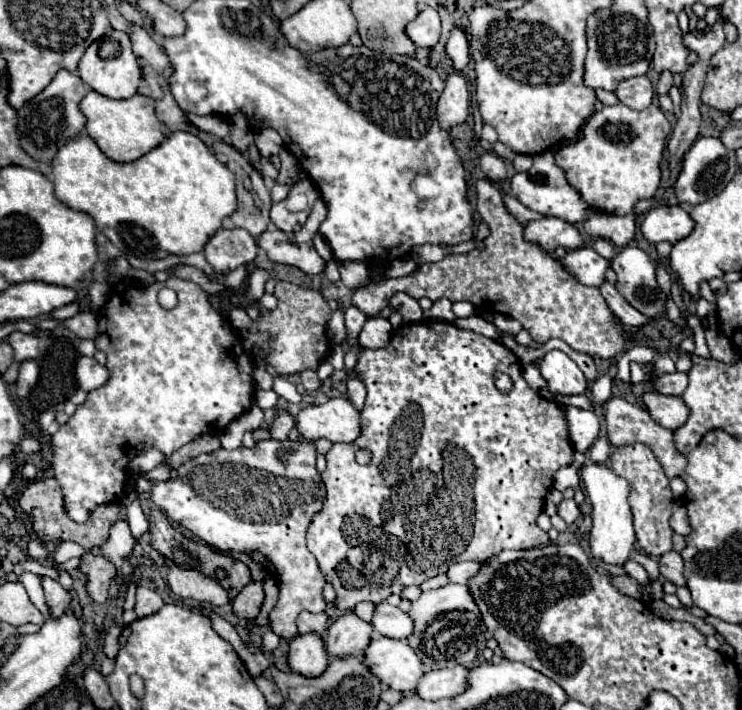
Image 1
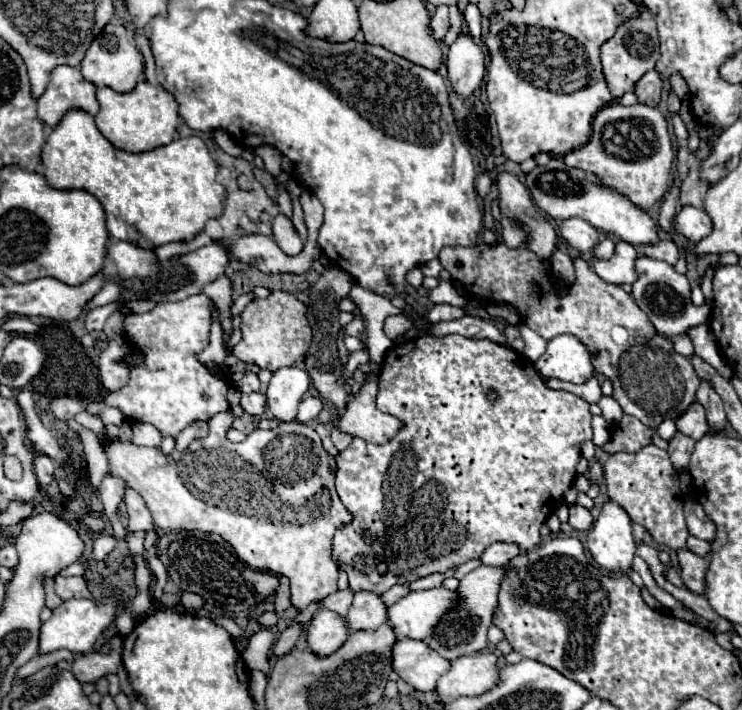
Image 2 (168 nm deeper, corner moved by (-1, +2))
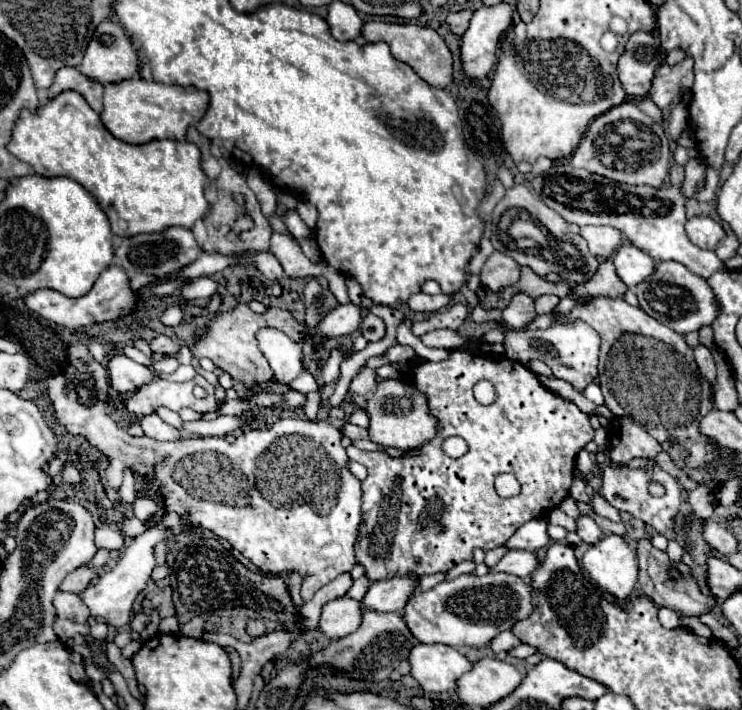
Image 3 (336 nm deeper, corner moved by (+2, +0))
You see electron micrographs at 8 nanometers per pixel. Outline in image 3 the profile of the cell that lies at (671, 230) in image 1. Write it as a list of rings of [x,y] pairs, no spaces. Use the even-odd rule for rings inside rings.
[[[705,215],[691,217],[685,225],[685,231],[687,237],[701,249],[717,249],[717,245],[725,239],[725,229],[721,223]]]

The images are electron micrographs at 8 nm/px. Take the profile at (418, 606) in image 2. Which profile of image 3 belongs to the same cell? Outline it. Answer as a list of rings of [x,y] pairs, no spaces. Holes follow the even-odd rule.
[[[491,571],[483,577],[475,573],[465,573],[411,597],[403,609],[403,617],[419,643],[445,643],[451,647],[467,645],[467,647],[481,649],[481,647],[487,647],[501,631],[509,631],[517,621],[523,621],[525,617],[529,617],[529,613],[533,613],[531,599],[533,599],[533,589],[529,589],[527,577],[523,579],[523,577],[513,577],[511,573],[491,573]]]

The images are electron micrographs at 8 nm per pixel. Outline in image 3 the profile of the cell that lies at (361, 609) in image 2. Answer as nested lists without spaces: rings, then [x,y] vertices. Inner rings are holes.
[[[391,577],[389,581],[375,581],[367,591],[363,605],[379,613],[403,611],[417,585],[419,577]]]

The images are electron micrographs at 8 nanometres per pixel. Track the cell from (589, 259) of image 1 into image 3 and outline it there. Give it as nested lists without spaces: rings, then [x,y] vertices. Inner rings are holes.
[[[627,243],[619,247],[619,251],[613,257],[613,263],[617,267],[617,275],[625,281],[627,287],[635,287],[647,277],[655,273],[655,259],[649,257],[645,251],[637,249],[635,245]]]

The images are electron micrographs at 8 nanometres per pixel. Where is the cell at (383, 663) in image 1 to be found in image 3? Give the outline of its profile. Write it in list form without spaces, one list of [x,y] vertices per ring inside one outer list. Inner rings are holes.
[[[417,643],[411,653],[411,675],[425,691],[457,691],[457,679],[473,669],[473,663],[449,645]]]

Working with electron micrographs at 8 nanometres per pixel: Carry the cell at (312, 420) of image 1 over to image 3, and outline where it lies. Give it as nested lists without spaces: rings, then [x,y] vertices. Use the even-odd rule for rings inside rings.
[[[401,379],[381,381],[367,403],[367,415],[371,421],[369,439],[379,445],[407,451],[407,449],[425,445],[437,433],[437,417],[429,413],[429,401],[425,401],[425,393],[421,393],[419,389],[413,389],[409,381],[401,381]],[[387,401],[391,401],[391,413],[387,409]]]

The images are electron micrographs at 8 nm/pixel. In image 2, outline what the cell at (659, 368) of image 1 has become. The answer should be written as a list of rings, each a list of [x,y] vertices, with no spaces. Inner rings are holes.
[[[688,335],[672,337],[672,343],[674,343],[674,347],[676,347],[676,353],[680,353],[680,355],[684,355],[684,357],[692,355],[692,351],[694,351],[694,347],[692,347],[692,343],[690,343]]]

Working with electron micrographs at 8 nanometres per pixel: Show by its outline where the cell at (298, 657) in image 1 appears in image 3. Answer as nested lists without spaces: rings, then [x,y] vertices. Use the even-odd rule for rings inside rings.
[[[343,595],[337,597],[329,603],[323,605],[323,613],[319,619],[319,629],[331,637],[331,639],[341,639],[347,637],[349,633],[357,631],[361,625],[361,603]]]

